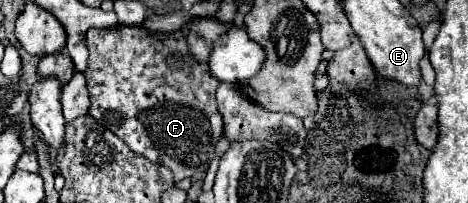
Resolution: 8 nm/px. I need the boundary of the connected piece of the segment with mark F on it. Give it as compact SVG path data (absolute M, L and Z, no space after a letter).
M116 25L116 27L112 27L112 29L90 29L90 31L86 33L86 43L88 43L88 51L90 51L88 69L86 69L86 87L88 87L88 93L90 93L90 101L92 101L88 113L90 113L98 123L102 123L102 125L106 123L106 127L108 127L112 133L116 133L124 143L128 143L128 147L130 147L134 153L144 155L146 159L156 161L156 163L162 163L162 165L166 165L168 169L172 169L176 183L182 181L184 177L192 177L194 173L208 169L210 161L214 159L214 147L216 147L218 139L220 139L222 133L224 133L224 129L222 129L224 123L222 123L222 117L220 117L218 107L216 107L216 87L218 87L218 81L216 81L214 77L210 77L208 65L202 63L202 61L198 61L198 59L190 53L188 41L186 41L188 33L190 33L188 27L182 27L182 29L174 31L174 33L150 33L150 31L144 29L142 25L140 25L140 27Z

